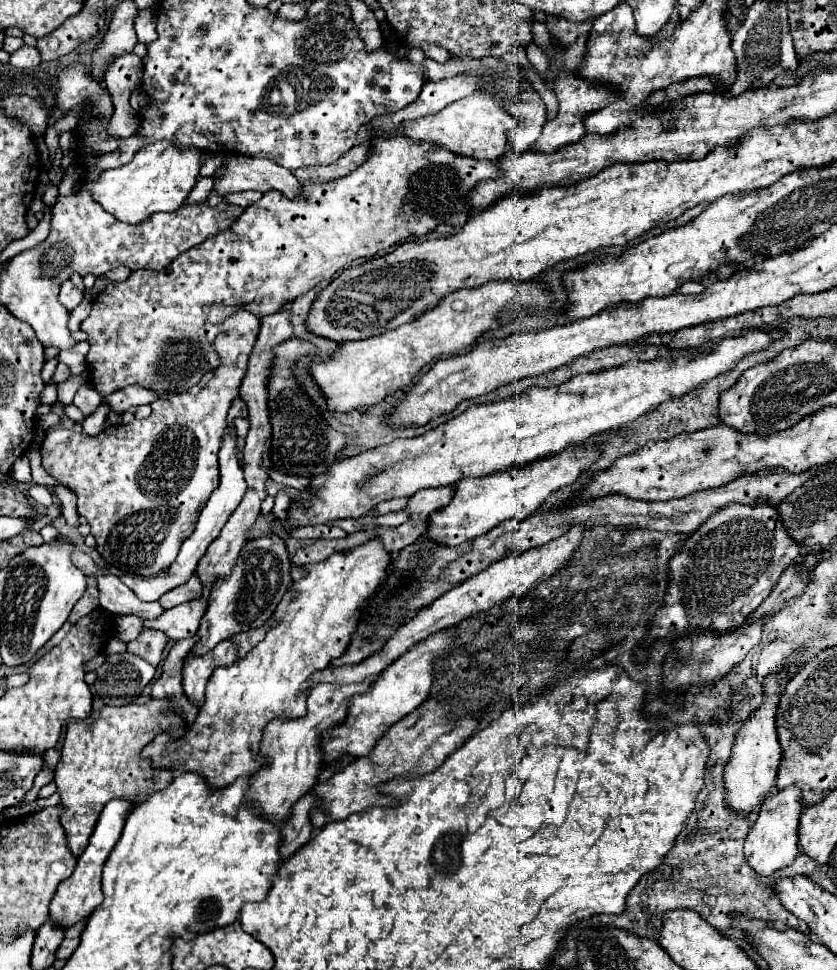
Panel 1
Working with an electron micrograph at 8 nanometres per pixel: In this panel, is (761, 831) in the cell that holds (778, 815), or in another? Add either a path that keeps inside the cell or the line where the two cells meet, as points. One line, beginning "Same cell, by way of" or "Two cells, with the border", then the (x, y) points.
Same cell, by way of (770, 825)

